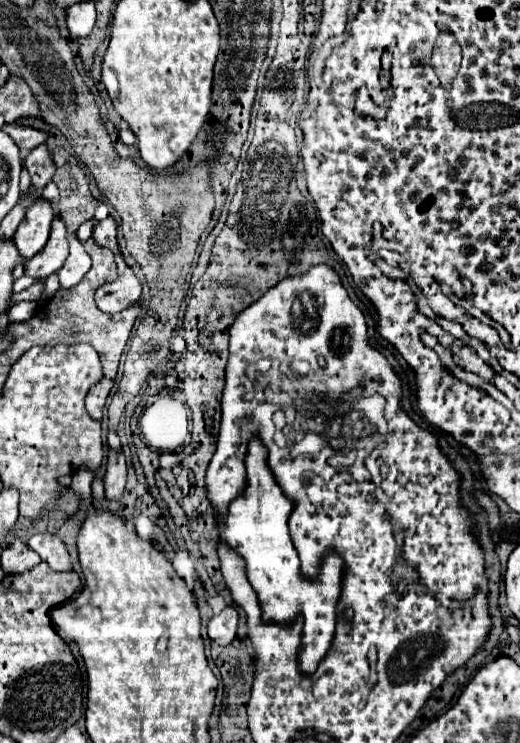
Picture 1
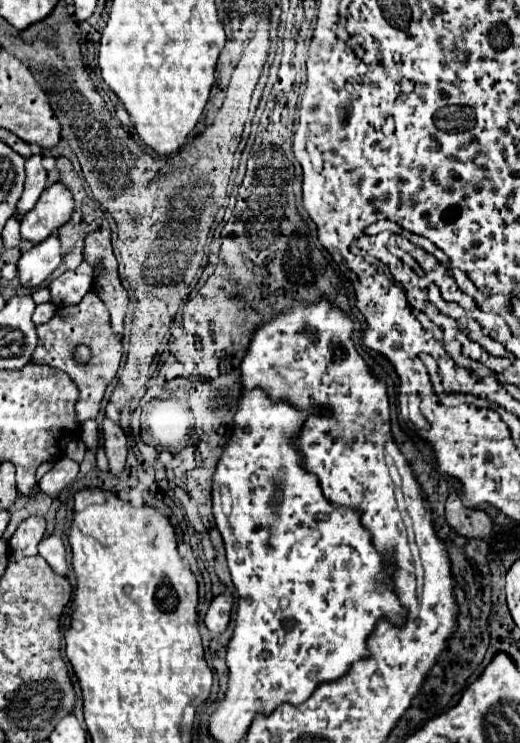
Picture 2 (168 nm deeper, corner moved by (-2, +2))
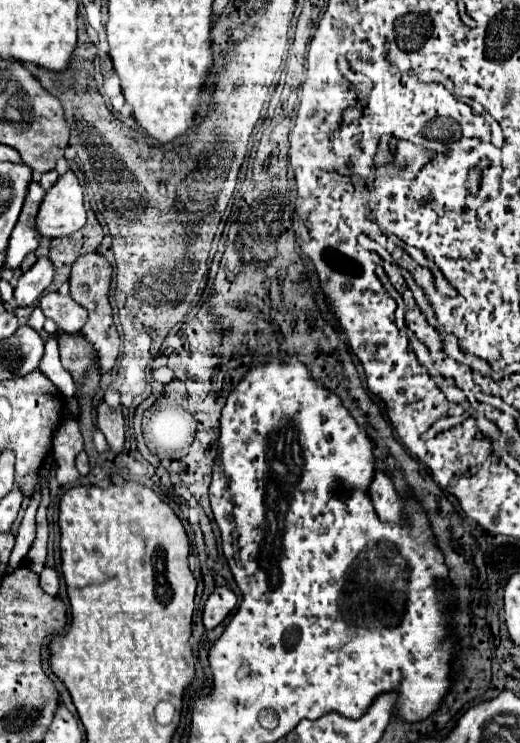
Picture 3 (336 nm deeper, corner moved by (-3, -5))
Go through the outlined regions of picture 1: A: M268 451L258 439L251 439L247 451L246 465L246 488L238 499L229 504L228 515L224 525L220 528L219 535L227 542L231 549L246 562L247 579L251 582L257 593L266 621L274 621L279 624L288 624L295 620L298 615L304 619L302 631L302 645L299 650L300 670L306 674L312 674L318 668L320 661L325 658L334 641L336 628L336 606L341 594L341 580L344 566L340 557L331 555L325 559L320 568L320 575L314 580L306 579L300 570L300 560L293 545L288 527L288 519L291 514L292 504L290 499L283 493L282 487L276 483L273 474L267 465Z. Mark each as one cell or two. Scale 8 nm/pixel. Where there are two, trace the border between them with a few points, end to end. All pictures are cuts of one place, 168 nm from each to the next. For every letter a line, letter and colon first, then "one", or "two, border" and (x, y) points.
A: one

